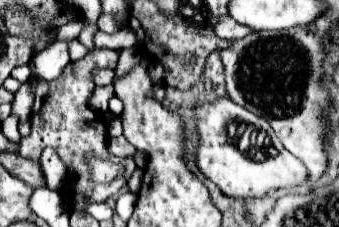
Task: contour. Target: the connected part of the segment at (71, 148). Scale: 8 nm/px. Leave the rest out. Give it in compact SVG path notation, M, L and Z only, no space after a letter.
M95 48L89 56L69 62L63 74L57 80L43 82L35 74L31 74L31 90L35 94L35 106L31 112L31 134L21 140L19 154L39 160L41 150L45 146L53 146L59 156L65 160L65 164L73 164L75 172L79 174L79 180L69 182L91 182L89 180L89 168L85 162L85 154L93 152L99 158L109 158L107 150L107 128L103 124L103 118L97 116L93 108L89 108L89 98L93 94L93 68L115 68L119 60L117 50L99 50Z

